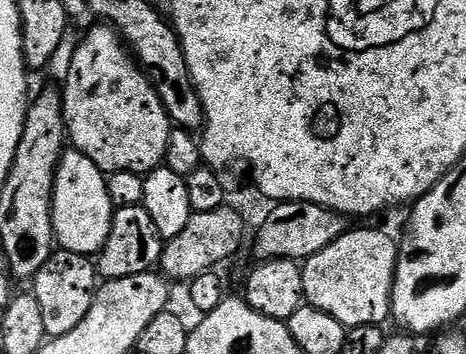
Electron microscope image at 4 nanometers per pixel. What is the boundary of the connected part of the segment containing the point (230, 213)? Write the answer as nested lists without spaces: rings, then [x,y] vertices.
[[[226,203],[215,211],[194,213],[187,227],[179,231],[179,235],[164,242],[159,269],[166,278],[182,283],[194,281],[199,275],[221,267],[217,265],[223,264],[228,257],[233,257],[240,251],[241,244],[245,241],[245,221],[241,218],[240,211],[232,209],[231,205]]]

